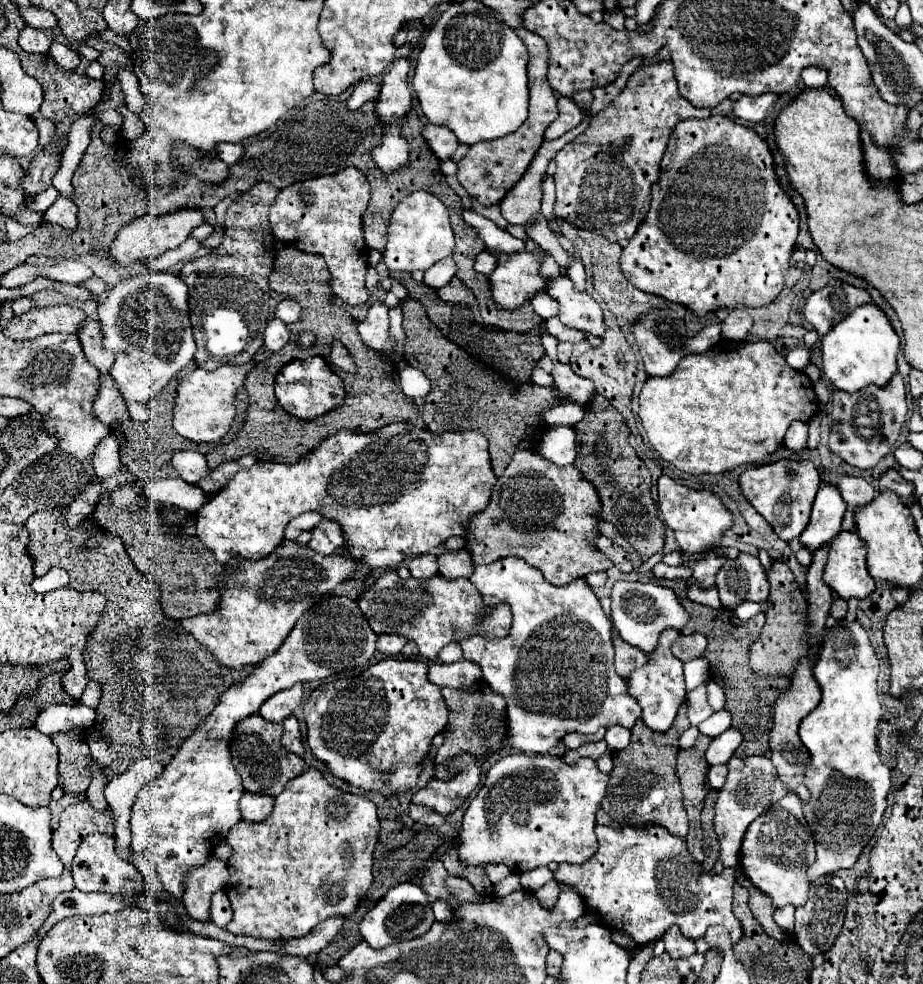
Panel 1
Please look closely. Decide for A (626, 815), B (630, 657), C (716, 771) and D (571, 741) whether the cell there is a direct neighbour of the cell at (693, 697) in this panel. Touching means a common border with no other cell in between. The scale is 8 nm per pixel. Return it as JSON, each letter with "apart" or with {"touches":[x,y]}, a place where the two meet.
{"A":{"touches":[687,712]},"B":"apart","C":"apart","D":"apart"}

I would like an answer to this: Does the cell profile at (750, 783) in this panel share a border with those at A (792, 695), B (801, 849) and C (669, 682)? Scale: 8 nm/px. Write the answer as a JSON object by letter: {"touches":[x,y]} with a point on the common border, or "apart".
{"A":{"touches":[777,772]},"B":{"touches":[752,823]},"C":"apart"}

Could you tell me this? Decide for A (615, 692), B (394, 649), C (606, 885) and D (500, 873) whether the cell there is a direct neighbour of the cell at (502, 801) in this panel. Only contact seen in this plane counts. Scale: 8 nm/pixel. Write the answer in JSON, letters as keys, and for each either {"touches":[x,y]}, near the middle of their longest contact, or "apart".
{"A":{"touches":[533,753]},"B":"apart","C":{"touches":[591,856]},"D":{"touches":[499,863]}}

